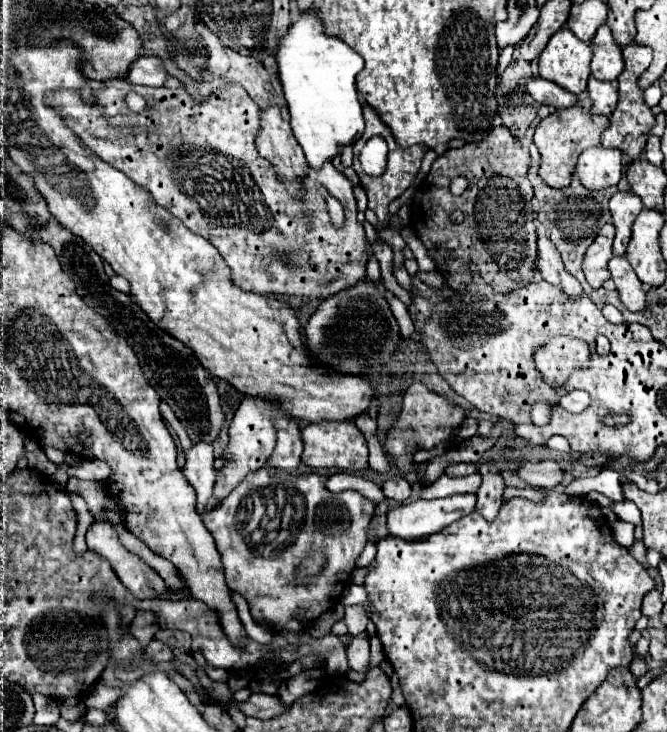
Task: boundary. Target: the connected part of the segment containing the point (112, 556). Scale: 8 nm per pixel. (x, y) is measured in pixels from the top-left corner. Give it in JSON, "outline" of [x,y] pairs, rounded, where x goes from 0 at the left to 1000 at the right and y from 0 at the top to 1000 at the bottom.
{"outline":[[[141,713],[129,727],[129,743],[132,751],[141,751],[168,770],[168,779],[180,795],[198,809],[204,820],[228,817],[231,811],[243,811],[243,806],[249,806],[246,792],[219,768],[213,768],[177,740],[177,730],[165,716]]]}

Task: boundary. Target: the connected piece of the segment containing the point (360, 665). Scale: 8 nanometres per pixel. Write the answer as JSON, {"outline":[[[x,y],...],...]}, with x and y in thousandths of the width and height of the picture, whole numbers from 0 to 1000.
{"outline":[[[540,866],[537,872],[531,872],[525,877],[525,883],[519,885],[519,896],[522,896],[522,907],[525,907],[528,915],[546,918],[549,910],[552,910],[552,899],[555,899],[552,872],[546,866]]]}

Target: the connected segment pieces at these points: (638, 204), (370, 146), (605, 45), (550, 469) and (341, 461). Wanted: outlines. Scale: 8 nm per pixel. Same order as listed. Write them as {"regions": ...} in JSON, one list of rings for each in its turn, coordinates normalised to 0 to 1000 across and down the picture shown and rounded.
{"regions":[[[[924,262],[915,270],[915,292],[918,292],[918,306],[924,309],[924,322],[921,322],[921,347],[936,347],[939,336],[945,331],[948,320],[948,306],[954,295],[963,290],[966,279],[963,273],[942,262]]],[[[558,186],[546,197],[546,202],[540,208],[543,232],[555,243],[567,243],[579,232],[579,221],[582,221],[582,199],[579,199],[579,191],[573,186]]],[[[903,33],[885,57],[891,79],[888,79],[888,104],[897,109],[924,109],[936,96],[933,66],[921,57],[918,44],[909,33]]],[[[810,628],[810,631],[783,631],[774,642],[774,650],[786,658],[792,658],[801,667],[816,667],[825,669],[837,664],[846,653],[846,645],[837,631],[828,628]]],[[[528,574],[513,577],[474,577],[459,585],[453,585],[453,601],[456,601],[456,620],[453,631],[471,639],[525,639],[525,642],[543,642],[552,637],[552,604],[546,593],[537,587],[537,582]]]]}

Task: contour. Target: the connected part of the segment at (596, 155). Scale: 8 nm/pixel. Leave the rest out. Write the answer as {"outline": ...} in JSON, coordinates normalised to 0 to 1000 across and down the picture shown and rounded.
{"outline":[[[906,199],[879,202],[867,216],[864,238],[885,260],[921,254],[933,240],[933,208]]]}

